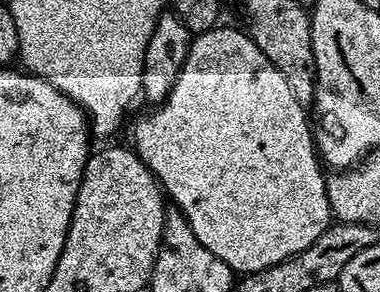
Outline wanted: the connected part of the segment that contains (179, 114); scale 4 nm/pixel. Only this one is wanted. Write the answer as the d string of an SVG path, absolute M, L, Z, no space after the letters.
M216 25L214 30L204 30L202 34L194 35L185 64L181 68L169 96L163 102L158 103L155 109L152 109L155 111L148 118L136 120L133 149L154 174L164 195L170 201L171 198L175 201L172 202L174 209L185 216L189 228L193 228L193 236L197 236L197 240L201 244L205 244L205 248L209 248L209 252L213 252L213 256L217 256L217 260L225 260L225 264L229 264L231 271L242 276L261 272L265 268L286 258L292 258L293 255L300 254L302 250L309 248L309 244L313 244L317 240L317 236L321 236L321 232L325 232L327 227L332 225L333 215L327 195L325 170L321 165L320 155L315 149L312 123L307 123L307 114L303 111L306 110L304 103L299 102L297 96L293 96L293 88L289 88L285 76L281 76L281 72L277 72L277 68L273 68L273 64L269 64L265 52L261 52L261 48L257 48L250 33L243 31L242 34L241 31L234 30L231 26L223 25Z

